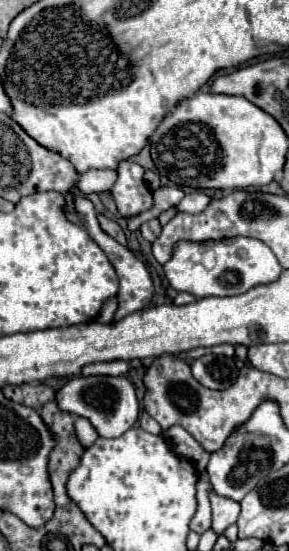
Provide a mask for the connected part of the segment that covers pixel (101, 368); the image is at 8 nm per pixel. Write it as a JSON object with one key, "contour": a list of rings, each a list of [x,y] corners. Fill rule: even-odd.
{"contour":[[[110,361],[110,363],[90,363],[82,369],[82,375],[124,375],[128,371],[126,361]]]}

